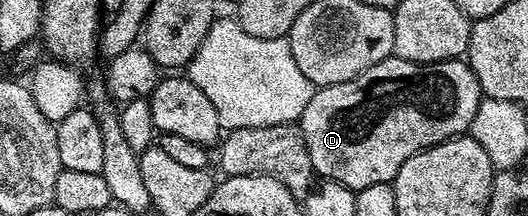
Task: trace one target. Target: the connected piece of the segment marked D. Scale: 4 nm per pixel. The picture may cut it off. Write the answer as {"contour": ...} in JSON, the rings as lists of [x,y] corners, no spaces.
{"contour":[[[393,56],[382,60],[378,64],[374,64],[374,68],[366,68],[366,72],[354,76],[354,80],[346,80],[342,84],[334,84],[333,86],[319,87],[313,93],[310,104],[306,104],[298,125],[302,136],[306,140],[306,152],[310,152],[310,164],[313,171],[321,179],[337,182],[346,188],[358,191],[362,188],[370,188],[370,184],[391,183],[398,176],[402,164],[406,164],[406,160],[410,160],[410,156],[414,156],[431,146],[442,144],[451,138],[467,135],[471,128],[471,122],[474,120],[475,112],[478,111],[481,99],[480,85],[467,61],[451,58],[445,62],[411,62],[410,60],[402,60]]]}

